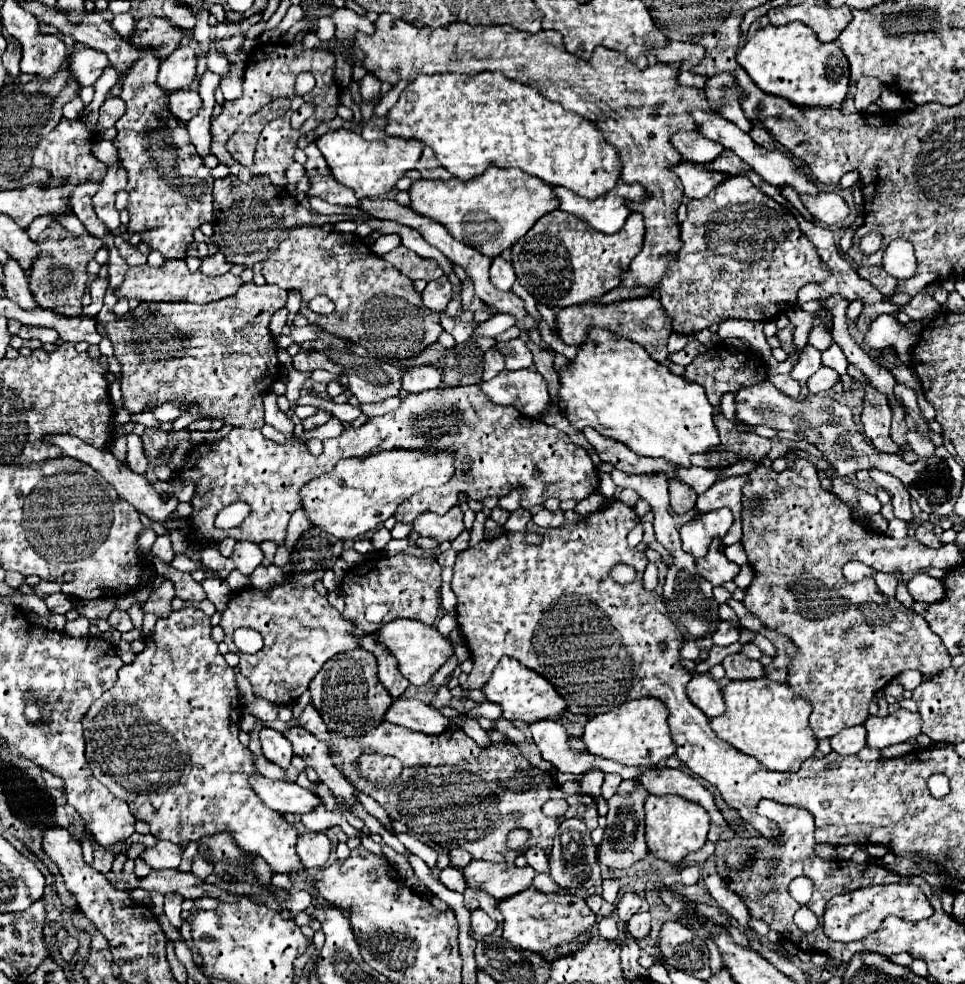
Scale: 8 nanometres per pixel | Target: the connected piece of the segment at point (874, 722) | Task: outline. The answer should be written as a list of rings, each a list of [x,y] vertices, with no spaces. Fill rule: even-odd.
[[[898,710],[886,718],[870,716],[864,722],[868,730],[868,746],[870,748],[886,748],[898,742],[908,742],[914,740],[920,734],[922,728],[922,718],[918,712],[908,712],[908,710]]]

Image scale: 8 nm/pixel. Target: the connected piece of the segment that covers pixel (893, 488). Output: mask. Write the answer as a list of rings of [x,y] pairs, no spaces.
[[[876,468],[870,470],[870,478],[876,480],[878,486],[882,486],[884,490],[890,492],[896,518],[906,520],[906,522],[912,522],[912,520],[914,520],[914,514],[912,514],[912,510],[910,510],[910,494],[908,494],[906,488],[900,484],[900,480],[896,480],[894,476],[890,476],[890,474],[886,474],[886,472],[880,472],[880,470],[876,470]]]

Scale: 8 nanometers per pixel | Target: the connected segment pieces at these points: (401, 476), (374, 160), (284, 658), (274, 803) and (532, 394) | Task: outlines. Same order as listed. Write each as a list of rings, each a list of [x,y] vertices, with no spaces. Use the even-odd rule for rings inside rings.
[[[388,450],[368,456],[366,460],[340,460],[334,470],[314,478],[306,488],[302,488],[302,510],[308,516],[310,526],[322,528],[324,532],[340,538],[340,540],[356,540],[358,536],[380,528],[390,516],[394,516],[396,506],[402,504],[412,494],[422,488],[436,488],[446,484],[454,474],[452,454],[450,452],[412,452],[412,450]]]
[[[336,130],[318,138],[316,146],[328,162],[332,176],[344,186],[352,188],[356,198],[380,198],[390,192],[396,182],[408,172],[416,168],[416,162],[422,154],[422,142],[418,140],[400,140],[400,138],[382,138],[378,142],[366,142],[360,134],[352,130]]]
[[[246,584],[242,590],[234,592],[228,608],[222,612],[220,626],[226,634],[224,642],[240,656],[238,668],[252,684],[254,696],[278,706],[294,704],[308,690],[308,684],[316,672],[334,654],[358,648],[358,638],[352,634],[354,624],[342,620],[342,614],[332,608],[328,600],[312,586],[304,588],[280,584],[264,594],[262,590],[250,588],[250,584]],[[240,626],[254,628],[262,634],[264,648],[260,652],[244,654],[236,648],[232,634]]]
[[[260,774],[250,776],[250,786],[258,794],[258,798],[276,812],[292,812],[292,814],[304,814],[312,812],[318,806],[318,798],[310,792],[300,788],[296,782],[284,782],[284,780],[270,780]]]
[[[532,368],[502,370],[496,378],[480,386],[494,404],[514,406],[530,418],[536,418],[550,402],[546,380]]]

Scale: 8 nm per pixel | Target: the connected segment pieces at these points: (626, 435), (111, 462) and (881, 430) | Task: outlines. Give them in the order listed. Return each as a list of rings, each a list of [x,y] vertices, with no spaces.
[[[592,328],[580,344],[576,358],[558,370],[558,376],[560,408],[574,430],[594,428],[600,436],[622,442],[640,456],[666,458],[668,462],[684,468],[690,466],[692,454],[704,454],[720,444],[714,426],[714,408],[708,402],[704,388],[686,382],[682,376],[674,376],[666,366],[652,360],[642,346],[614,336],[610,330]]]
[[[60,434],[60,436],[44,436],[44,442],[58,446],[66,456],[70,456],[70,458],[74,458],[74,460],[80,460],[80,462],[92,466],[98,474],[102,474],[102,476],[106,478],[108,484],[114,486],[114,490],[116,490],[126,502],[130,502],[138,512],[146,514],[150,520],[154,520],[154,522],[158,522],[158,524],[164,524],[164,520],[176,510],[178,500],[176,500],[174,496],[170,496],[168,502],[164,502],[162,496],[154,490],[154,486],[152,486],[144,476],[140,476],[140,474],[132,472],[130,468],[126,468],[120,460],[116,460],[116,458],[112,456],[112,452],[110,452],[108,448],[102,448],[102,450],[100,450],[100,448],[94,448],[94,446],[90,446],[90,444],[86,444],[86,442],[80,442],[80,438],[66,436],[66,434]]]
[[[848,364],[848,374],[864,384],[864,408],[862,408],[862,428],[864,436],[874,444],[874,448],[890,454],[898,454],[900,446],[890,438],[890,422],[892,422],[892,408],[888,398],[878,392],[870,380],[852,364]]]

